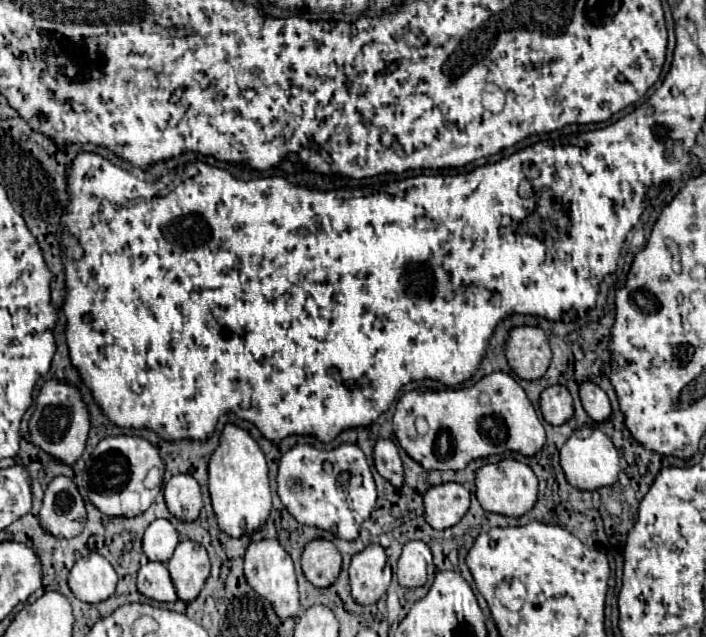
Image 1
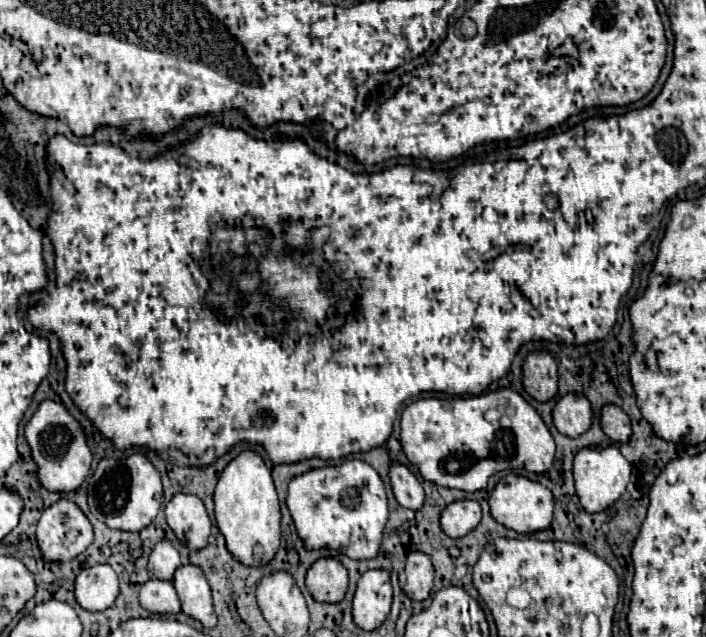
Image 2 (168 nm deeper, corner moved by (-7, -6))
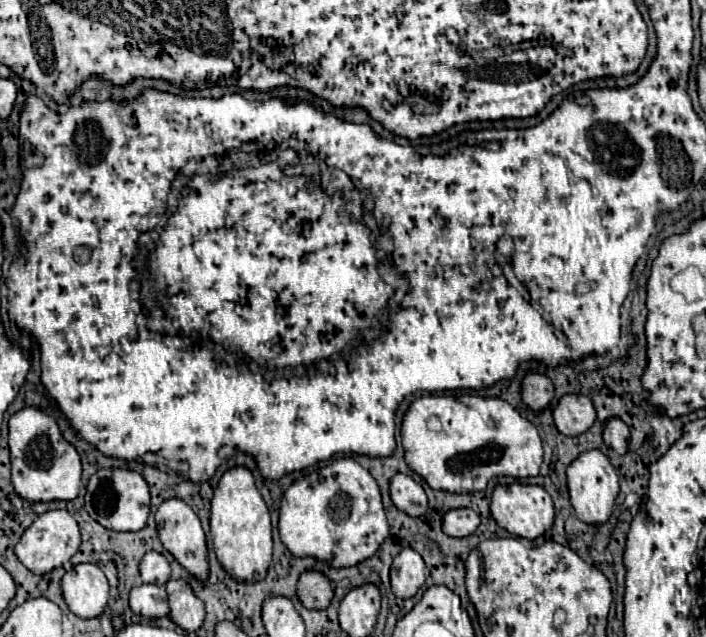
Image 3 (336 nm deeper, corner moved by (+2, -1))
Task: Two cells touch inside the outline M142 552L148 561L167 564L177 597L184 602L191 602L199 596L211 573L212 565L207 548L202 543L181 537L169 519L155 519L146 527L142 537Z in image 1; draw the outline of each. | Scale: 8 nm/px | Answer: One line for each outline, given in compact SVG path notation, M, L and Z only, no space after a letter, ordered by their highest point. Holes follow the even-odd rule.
M155 519L146 527L142 537L142 552L148 561L166 563L173 556L181 536L169 519Z
M184 537L180 538L173 556L166 564L177 597L184 602L191 602L199 596L212 568L207 548Z

